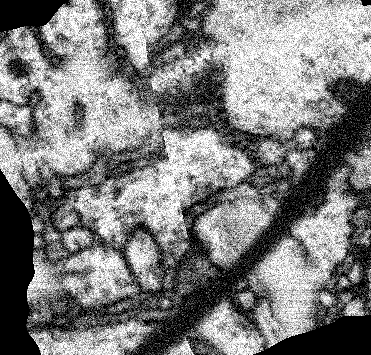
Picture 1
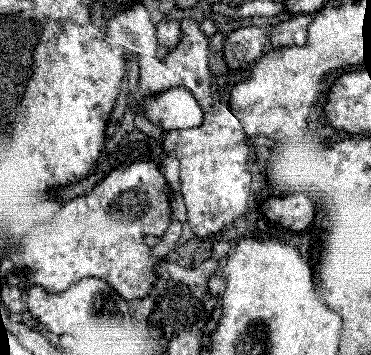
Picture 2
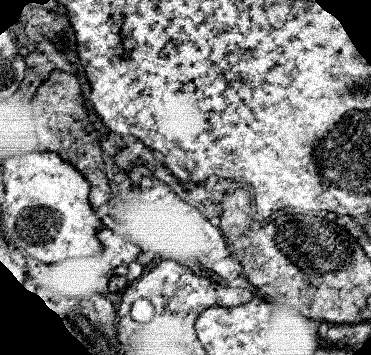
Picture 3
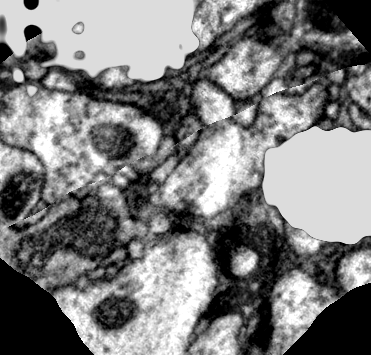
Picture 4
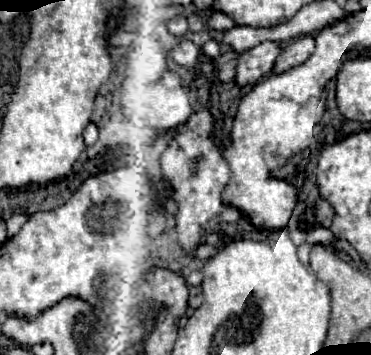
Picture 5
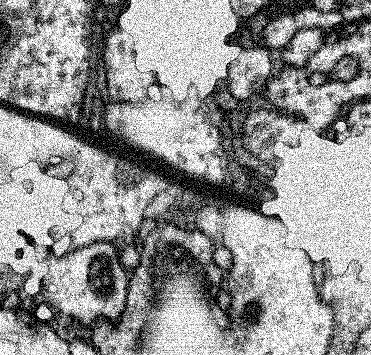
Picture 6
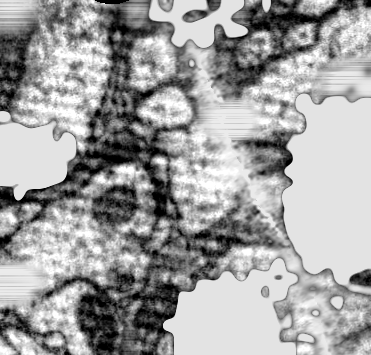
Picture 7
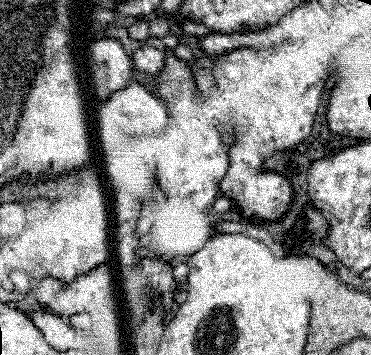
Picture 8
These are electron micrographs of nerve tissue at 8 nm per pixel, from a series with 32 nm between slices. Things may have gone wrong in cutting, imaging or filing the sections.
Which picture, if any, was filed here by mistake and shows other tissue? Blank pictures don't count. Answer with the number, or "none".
3

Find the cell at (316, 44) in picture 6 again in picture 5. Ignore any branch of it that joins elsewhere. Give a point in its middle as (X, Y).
(300, 50)

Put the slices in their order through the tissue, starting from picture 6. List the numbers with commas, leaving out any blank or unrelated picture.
6, 1, 4, 2, 7, 8, 5

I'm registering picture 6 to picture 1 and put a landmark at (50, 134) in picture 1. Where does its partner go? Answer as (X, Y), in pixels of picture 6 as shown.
(275, 82)

